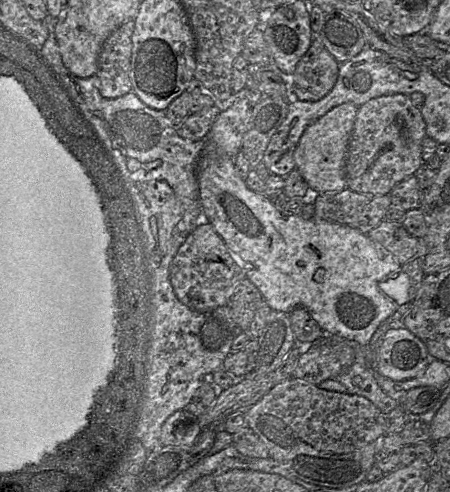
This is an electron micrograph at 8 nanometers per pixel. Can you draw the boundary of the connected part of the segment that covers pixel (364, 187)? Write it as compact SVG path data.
M394 94L369 100L358 108L351 133L346 159L347 188L365 195L389 194L395 185L413 176L423 163L422 142L426 136L421 110L413 105L408 95Z

